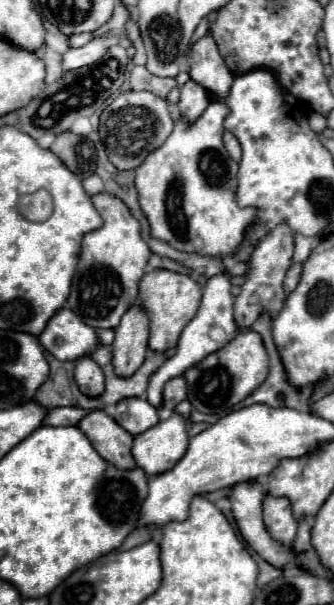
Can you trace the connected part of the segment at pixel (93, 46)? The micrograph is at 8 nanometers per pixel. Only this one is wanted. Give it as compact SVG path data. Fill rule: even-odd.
M93 37L87 45L77 47L77 49L69 49L63 55L63 69L71 71L83 65L91 65L97 59L101 59L107 53L107 43L111 41L111 37Z

